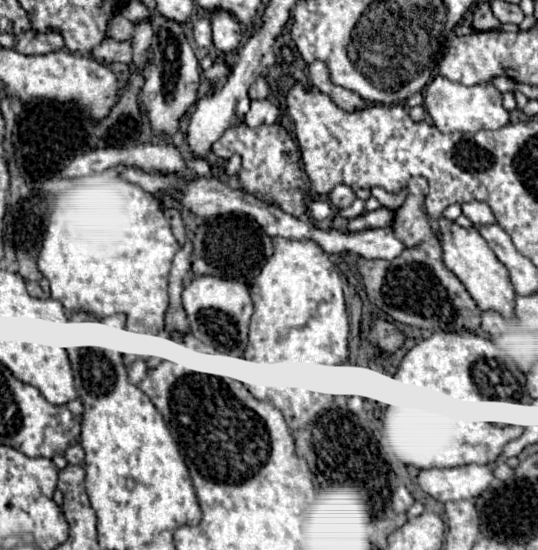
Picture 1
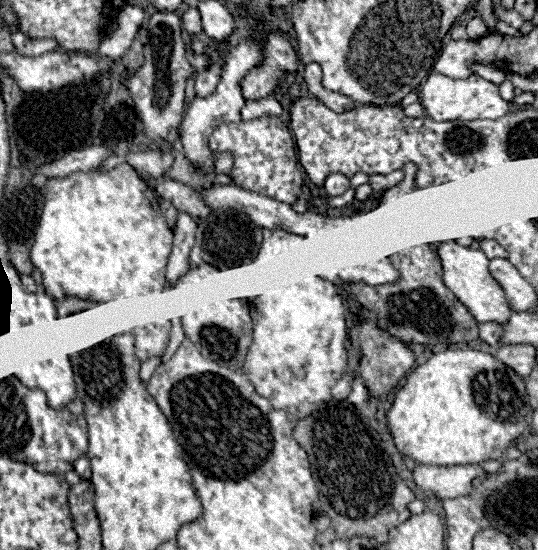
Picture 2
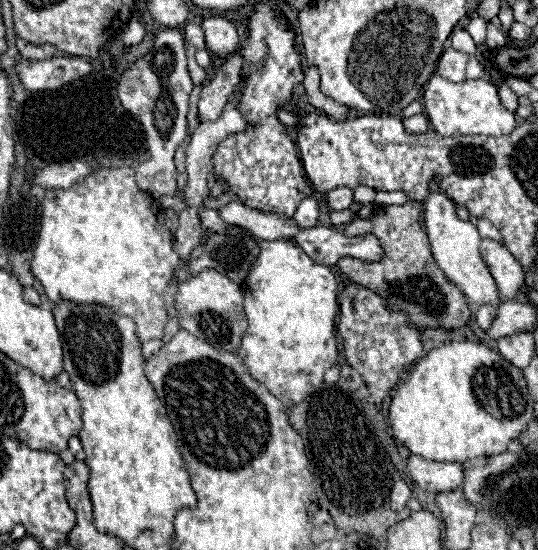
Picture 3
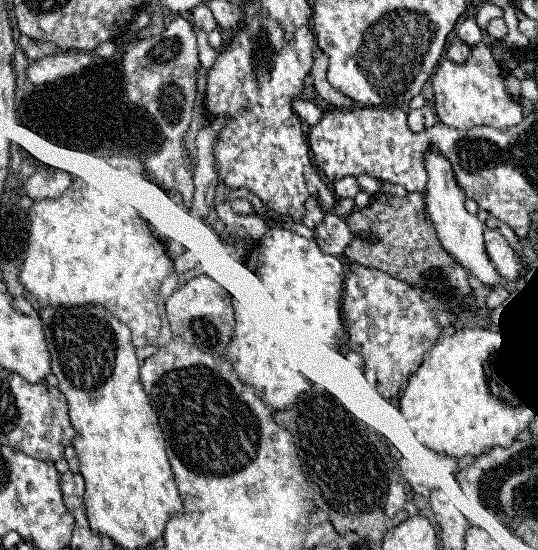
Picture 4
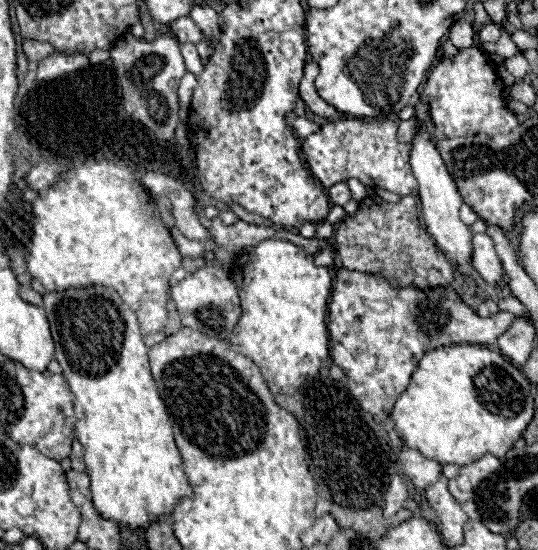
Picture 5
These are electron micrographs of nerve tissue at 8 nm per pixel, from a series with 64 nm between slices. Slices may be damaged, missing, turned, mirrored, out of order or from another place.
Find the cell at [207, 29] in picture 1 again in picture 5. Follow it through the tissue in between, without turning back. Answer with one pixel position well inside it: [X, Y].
[183, 29]

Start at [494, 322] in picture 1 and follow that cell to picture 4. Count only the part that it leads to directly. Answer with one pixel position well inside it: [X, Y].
[500, 295]

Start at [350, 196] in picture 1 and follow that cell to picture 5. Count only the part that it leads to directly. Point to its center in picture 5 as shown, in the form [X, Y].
[340, 194]

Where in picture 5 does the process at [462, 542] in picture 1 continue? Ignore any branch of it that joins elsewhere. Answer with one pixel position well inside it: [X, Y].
[453, 517]

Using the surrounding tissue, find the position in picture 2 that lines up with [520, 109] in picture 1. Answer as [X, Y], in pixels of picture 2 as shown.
[515, 102]

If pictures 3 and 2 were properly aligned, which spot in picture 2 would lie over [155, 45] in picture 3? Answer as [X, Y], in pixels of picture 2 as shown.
[150, 28]

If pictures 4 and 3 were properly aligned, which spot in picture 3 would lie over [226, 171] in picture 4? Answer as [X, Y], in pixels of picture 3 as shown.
[217, 182]

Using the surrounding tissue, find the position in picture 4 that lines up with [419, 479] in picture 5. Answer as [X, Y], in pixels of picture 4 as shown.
[416, 483]

